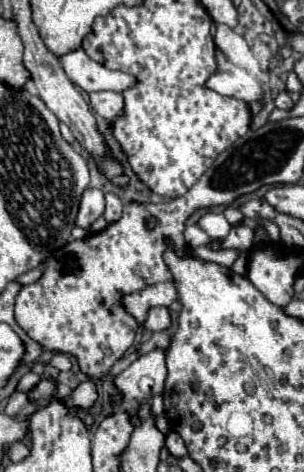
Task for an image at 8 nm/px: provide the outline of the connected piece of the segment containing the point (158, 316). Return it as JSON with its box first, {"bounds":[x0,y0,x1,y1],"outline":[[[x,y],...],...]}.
{"bounds":[144,307,170,331],"outline":[[[168,307],[150,309],[144,327],[148,331],[164,331],[164,329],[168,329],[170,327],[170,311],[168,311]]]}

